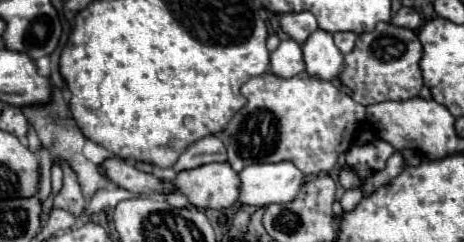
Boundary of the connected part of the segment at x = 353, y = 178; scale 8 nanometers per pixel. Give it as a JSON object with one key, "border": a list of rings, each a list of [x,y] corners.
{"border":[[[350,167],[340,169],[340,185],[342,185],[342,187],[346,187],[346,189],[356,189],[356,187],[360,187],[362,183],[364,183],[364,179],[362,179],[354,169],[350,169]]]}

